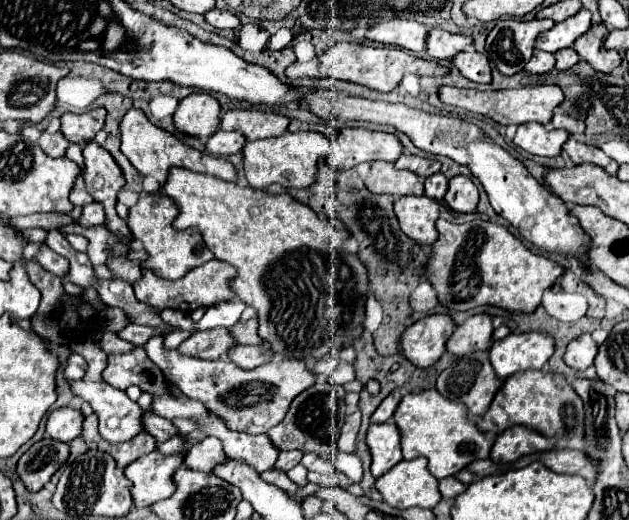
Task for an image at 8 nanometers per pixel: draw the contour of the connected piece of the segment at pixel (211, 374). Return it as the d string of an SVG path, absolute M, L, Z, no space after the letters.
M152 337L144 345L144 349L148 357L168 377L172 377L172 381L178 383L178 389L182 389L186 397L202 401L208 413L224 421L230 431L240 431L248 435L260 435L278 425L284 419L292 399L316 381L314 375L306 369L304 361L298 359L270 361L258 369L246 371L232 361L204 361L182 355L178 353L178 349L166 349L164 337Z

